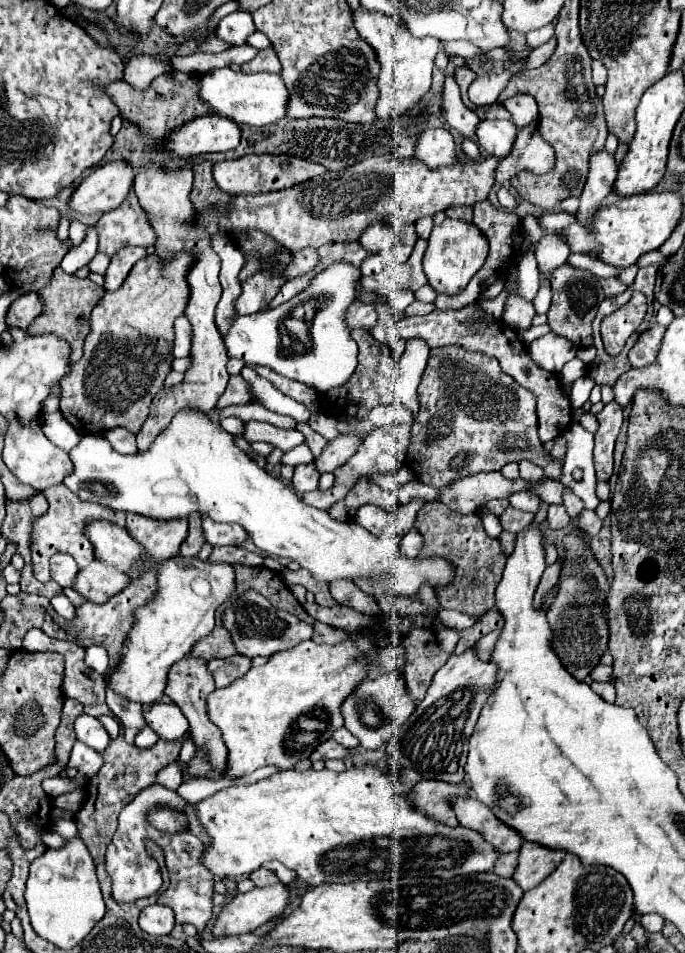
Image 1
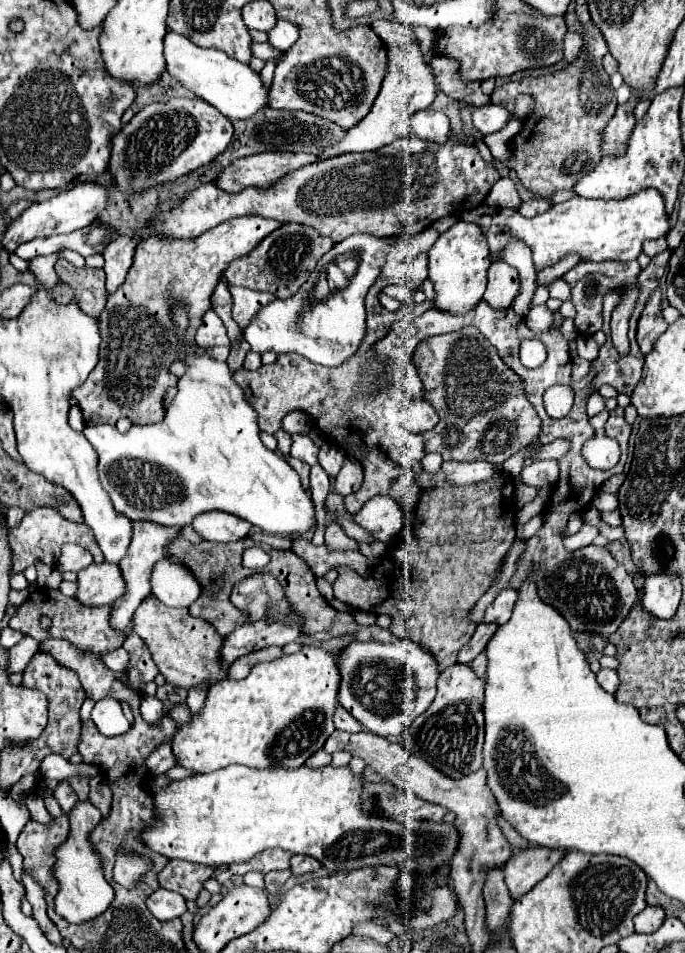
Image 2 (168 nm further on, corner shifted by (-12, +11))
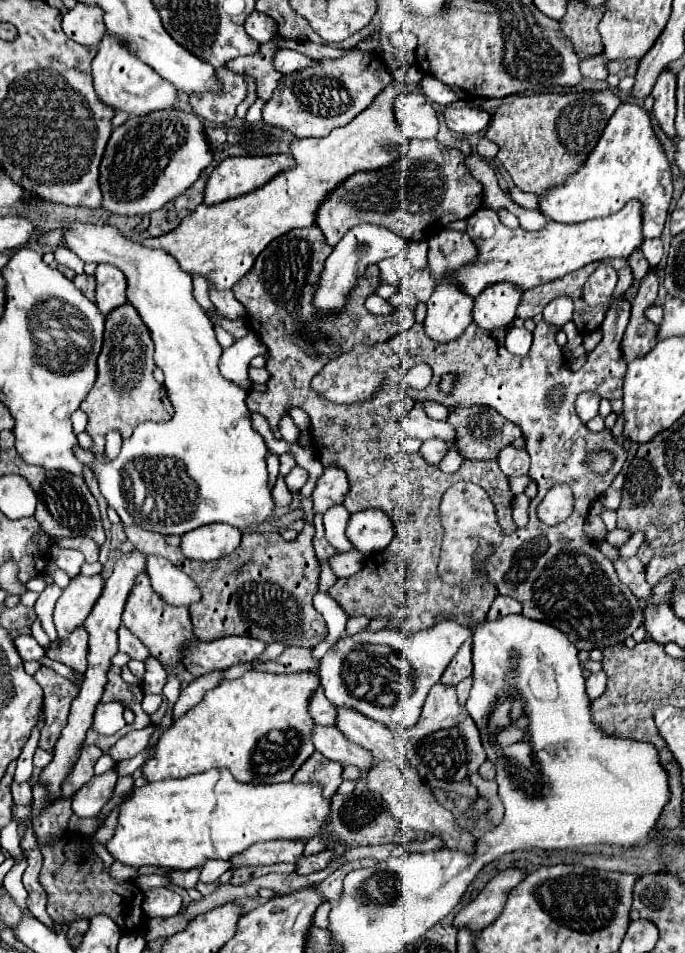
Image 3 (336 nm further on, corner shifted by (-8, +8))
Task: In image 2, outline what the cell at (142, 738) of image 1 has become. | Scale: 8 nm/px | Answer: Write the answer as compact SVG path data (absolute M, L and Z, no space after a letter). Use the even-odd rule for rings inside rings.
M143 697L141 699L141 715L147 723L157 723L157 719L161 719L163 715L163 703L157 697Z

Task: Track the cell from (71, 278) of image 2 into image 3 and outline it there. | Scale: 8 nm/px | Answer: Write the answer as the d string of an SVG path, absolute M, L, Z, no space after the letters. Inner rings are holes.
M79 274L79 276L73 278L73 284L75 284L89 300L95 300L95 276Z

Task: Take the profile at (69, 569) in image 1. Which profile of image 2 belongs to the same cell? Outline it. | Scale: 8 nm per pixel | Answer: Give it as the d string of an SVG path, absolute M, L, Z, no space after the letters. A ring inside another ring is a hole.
M65 545L61 549L61 557L57 561L59 571L73 571L79 573L81 569L89 567L93 563L89 551L85 551L81 545Z

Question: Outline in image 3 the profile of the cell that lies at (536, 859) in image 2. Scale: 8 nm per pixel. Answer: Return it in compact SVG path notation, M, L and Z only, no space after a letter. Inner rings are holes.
M503 870L499 872L481 892L479 896L463 906L457 916L453 918L455 930L469 930L469 932L481 932L485 926L495 922L495 918L501 914L505 900L509 892L525 878L525 872L521 870Z

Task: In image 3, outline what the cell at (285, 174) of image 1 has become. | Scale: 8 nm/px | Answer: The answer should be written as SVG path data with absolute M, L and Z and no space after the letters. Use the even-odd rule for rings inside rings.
M275 154L275 156L231 156L225 158L211 174L207 186L205 186L205 204L219 204L225 202L229 198L237 198L243 196L247 192L253 192L257 186L263 186L265 182L269 182L277 172L289 170L293 166L293 158L287 154Z

